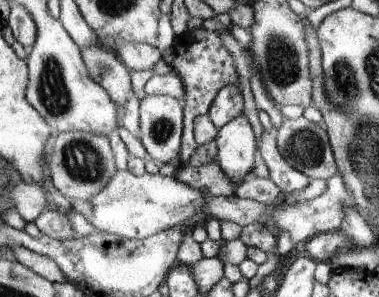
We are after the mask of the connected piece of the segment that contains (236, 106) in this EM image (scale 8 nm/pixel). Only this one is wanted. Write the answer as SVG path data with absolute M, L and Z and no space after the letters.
M229 85L219 91L218 98L215 99L214 106L211 107L209 115L218 129L227 125L231 119L235 119L245 109L243 103L243 93L238 85Z

